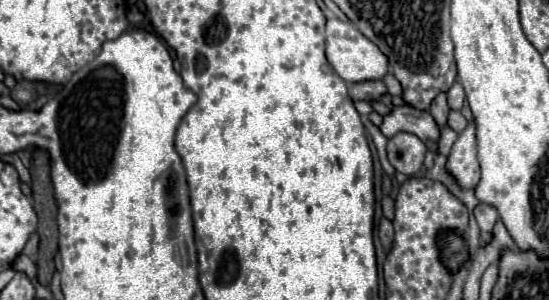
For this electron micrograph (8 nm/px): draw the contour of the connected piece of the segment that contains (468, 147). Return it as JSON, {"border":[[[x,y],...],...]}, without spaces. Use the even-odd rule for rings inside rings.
{"border":[[[470,122],[452,146],[446,164],[448,172],[458,180],[462,188],[476,188],[476,168],[480,178],[480,166],[476,158],[476,126]]]}

